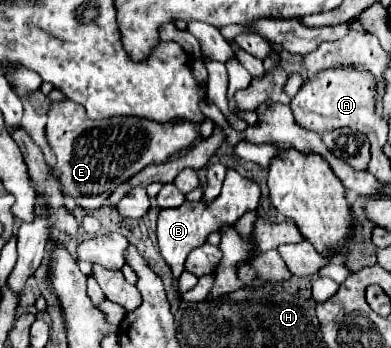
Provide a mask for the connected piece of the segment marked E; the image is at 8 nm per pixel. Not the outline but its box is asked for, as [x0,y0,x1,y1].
[47,99,199,211]

